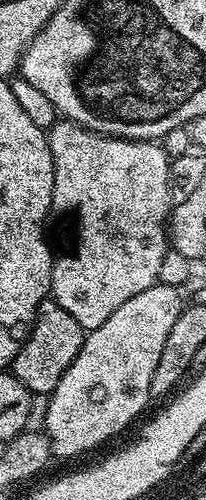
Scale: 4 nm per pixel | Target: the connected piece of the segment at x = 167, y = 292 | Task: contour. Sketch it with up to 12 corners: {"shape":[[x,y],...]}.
{"shape":[[157,283],[86,333],[49,393],[50,450],[79,456],[152,399],[183,313]]}

